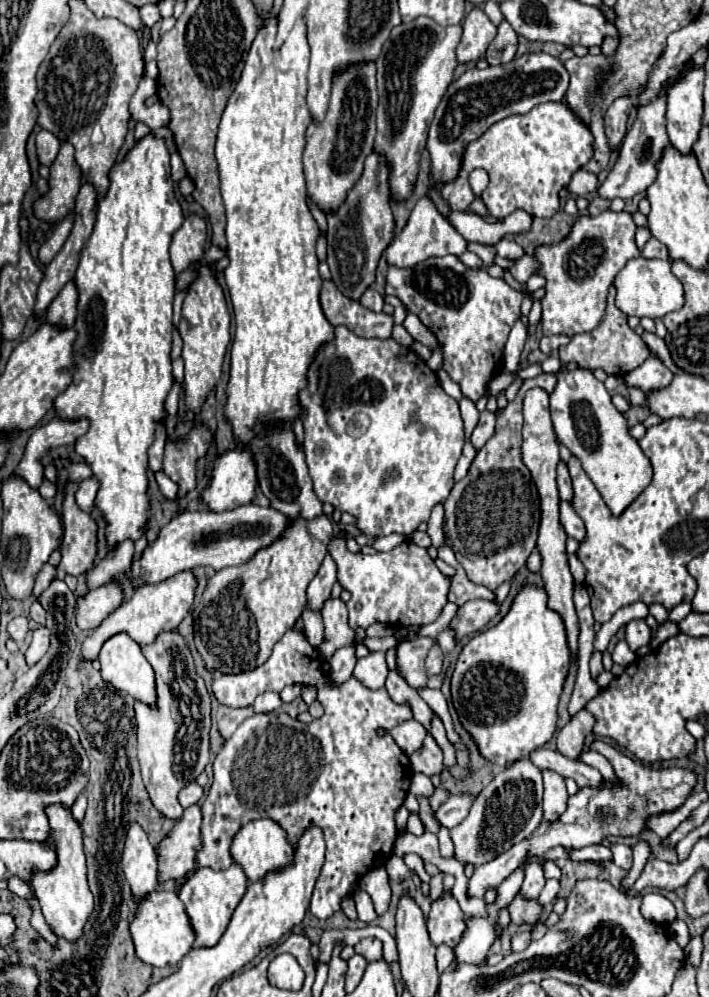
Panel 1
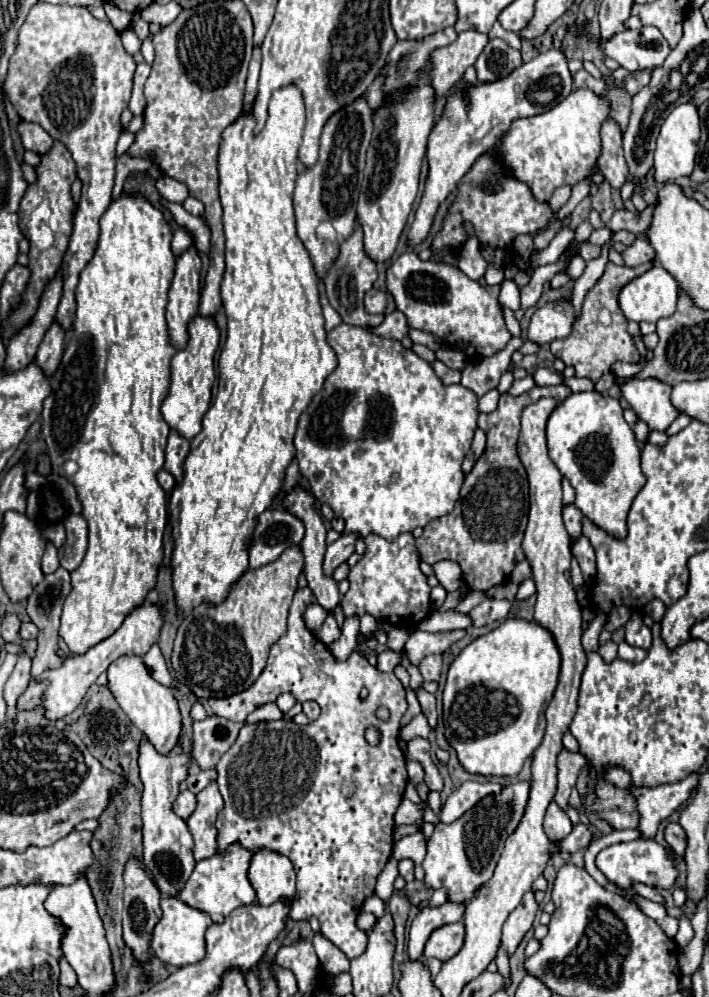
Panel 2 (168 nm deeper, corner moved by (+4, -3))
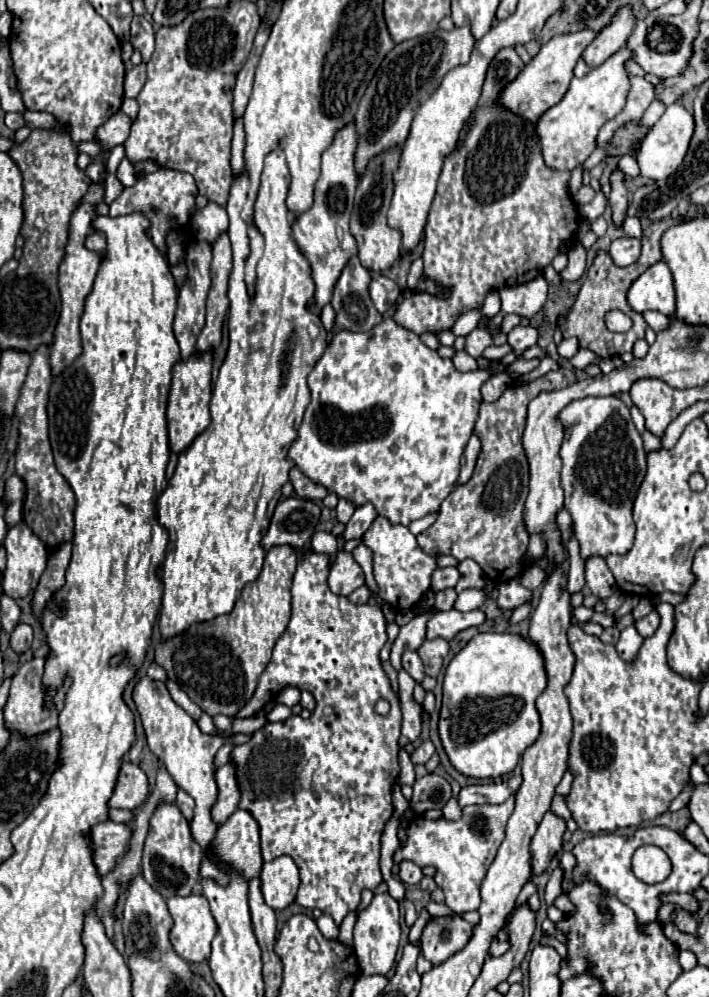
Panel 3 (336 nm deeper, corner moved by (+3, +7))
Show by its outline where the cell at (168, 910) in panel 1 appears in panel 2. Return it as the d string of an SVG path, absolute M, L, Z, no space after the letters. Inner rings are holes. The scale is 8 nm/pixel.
M161 898L161 908L163 908L163 918L159 920L159 924L155 926L153 932L153 954L171 964L171 966L187 966L187 964L195 964L199 960L203 960L205 956L205 930L211 926L211 916L203 910L191 908L185 902L181 902L179 898Z

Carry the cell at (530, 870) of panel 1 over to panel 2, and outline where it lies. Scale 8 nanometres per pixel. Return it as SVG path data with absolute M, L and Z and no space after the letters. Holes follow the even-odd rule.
M527 892L521 900L521 904L511 912L511 916L507 918L507 922L503 924L503 938L501 938L501 946L505 950L507 956L511 956L519 942L523 940L523 936L527 934L527 930L533 926L535 920L535 912L537 912L537 902L533 898L533 892Z

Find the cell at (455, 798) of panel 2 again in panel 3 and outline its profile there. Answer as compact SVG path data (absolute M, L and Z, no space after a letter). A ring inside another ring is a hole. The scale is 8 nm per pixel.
M510 776L508 780L498 780L490 784L470 784L464 786L458 794L458 804L502 804L510 794L514 794L520 786L520 776Z

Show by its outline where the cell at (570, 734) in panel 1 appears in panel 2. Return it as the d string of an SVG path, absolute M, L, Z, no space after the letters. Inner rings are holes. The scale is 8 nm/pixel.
M563 750L559 754L559 786L557 786L557 794L555 794L555 804L567 812L569 808L569 794L575 788L575 780L579 770L587 764L587 760L581 754L569 754L567 750Z

